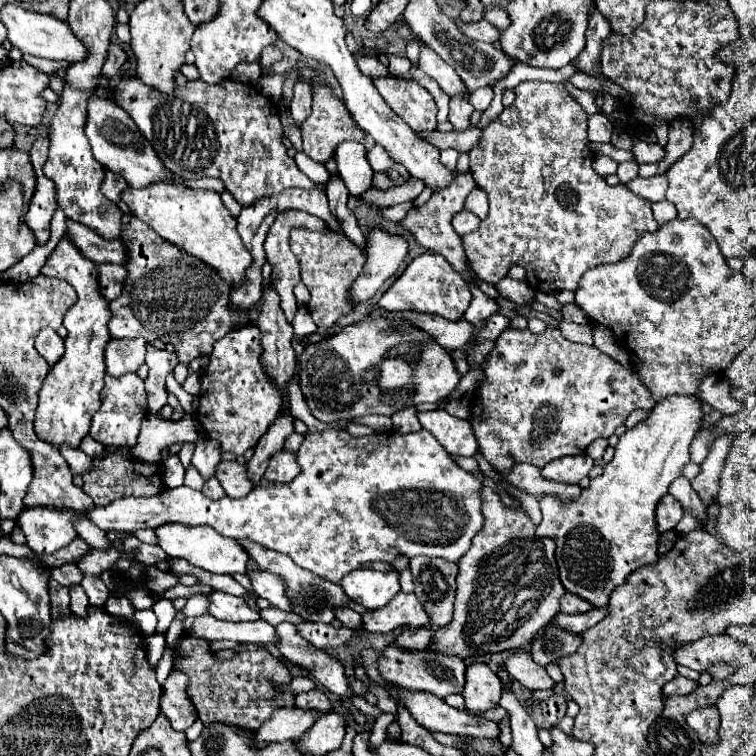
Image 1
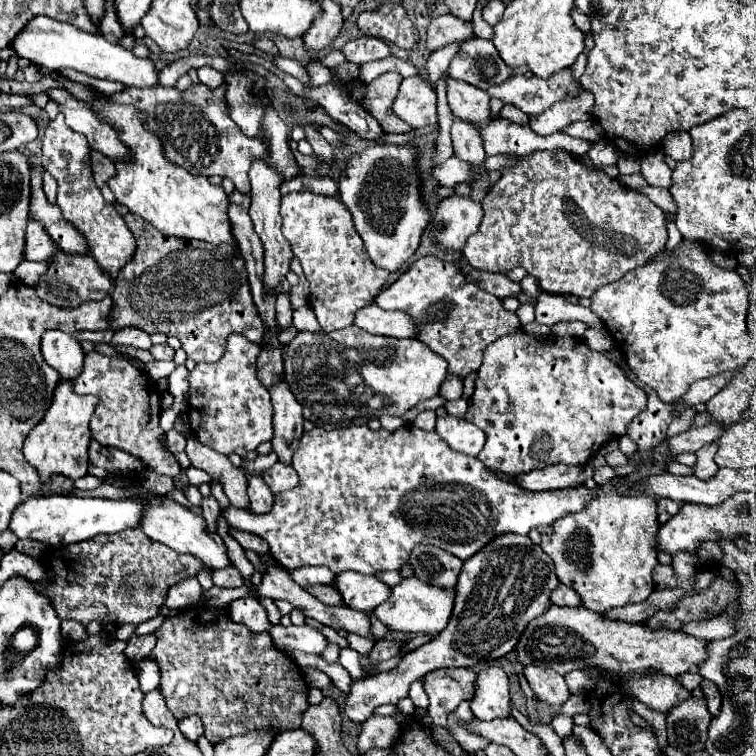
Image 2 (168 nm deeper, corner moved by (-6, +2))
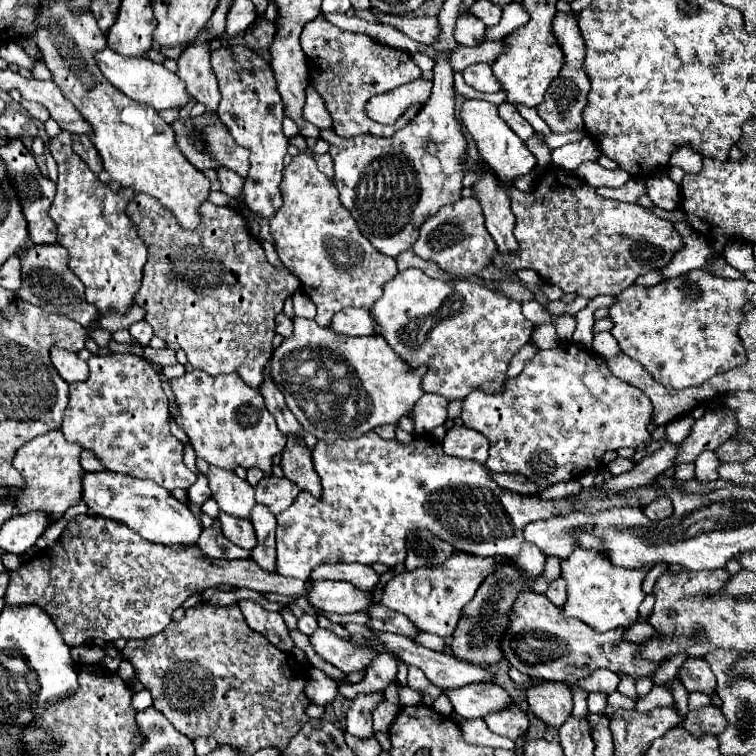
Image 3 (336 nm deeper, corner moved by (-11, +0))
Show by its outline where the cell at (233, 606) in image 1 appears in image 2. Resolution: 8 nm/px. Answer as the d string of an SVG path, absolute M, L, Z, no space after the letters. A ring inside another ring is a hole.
M253 596L233 600L229 604L229 616L231 616L231 620L245 624L251 632L269 632L271 630L271 622L267 618L265 608Z

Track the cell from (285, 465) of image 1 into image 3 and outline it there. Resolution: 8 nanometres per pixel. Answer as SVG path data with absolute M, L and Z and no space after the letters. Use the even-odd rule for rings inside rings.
M264 476L256 486L256 502L266 504L274 514L280 514L282 510L286 510L298 494L300 494L300 488L288 478Z

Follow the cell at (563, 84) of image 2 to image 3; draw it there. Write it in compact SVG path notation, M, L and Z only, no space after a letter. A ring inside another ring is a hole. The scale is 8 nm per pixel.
M558 12L556 18L554 18L554 34L556 34L556 38L560 38L560 46L564 46L566 64L560 70L560 80L552 82L544 102L536 110L538 110L540 118L550 126L552 132L570 132L570 130L578 130L580 126L584 126L582 110L588 102L588 92L590 92L590 78L584 72L584 58L586 58L584 52L586 52L586 48L584 48L584 38L578 30L576 14Z

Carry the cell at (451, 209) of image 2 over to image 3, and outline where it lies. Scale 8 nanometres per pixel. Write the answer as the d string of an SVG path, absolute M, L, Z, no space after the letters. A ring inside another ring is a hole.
M460 198L454 204L442 206L436 218L430 218L420 226L420 238L414 242L412 252L424 260L436 262L442 270L450 274L478 274L484 266L490 264L496 244L484 226L484 214L476 198Z

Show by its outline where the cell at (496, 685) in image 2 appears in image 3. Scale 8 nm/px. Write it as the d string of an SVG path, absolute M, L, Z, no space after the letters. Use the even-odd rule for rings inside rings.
M516 702L510 704L508 708L486 714L484 722L488 724L488 728L492 732L506 736L510 740L518 740L528 730L528 716L524 714L524 710L520 710L520 706Z

